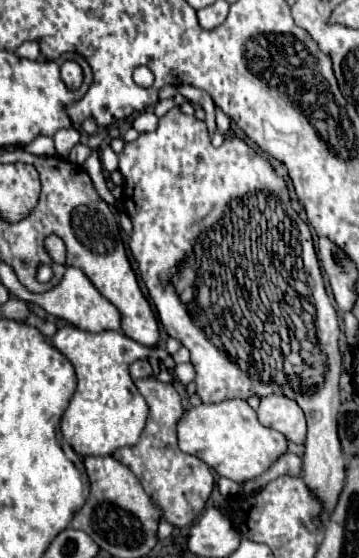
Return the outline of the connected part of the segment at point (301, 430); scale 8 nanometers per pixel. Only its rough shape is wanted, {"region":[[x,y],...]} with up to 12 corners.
{"region":[[264,396],[260,424],[304,444],[306,418],[296,400]]}

